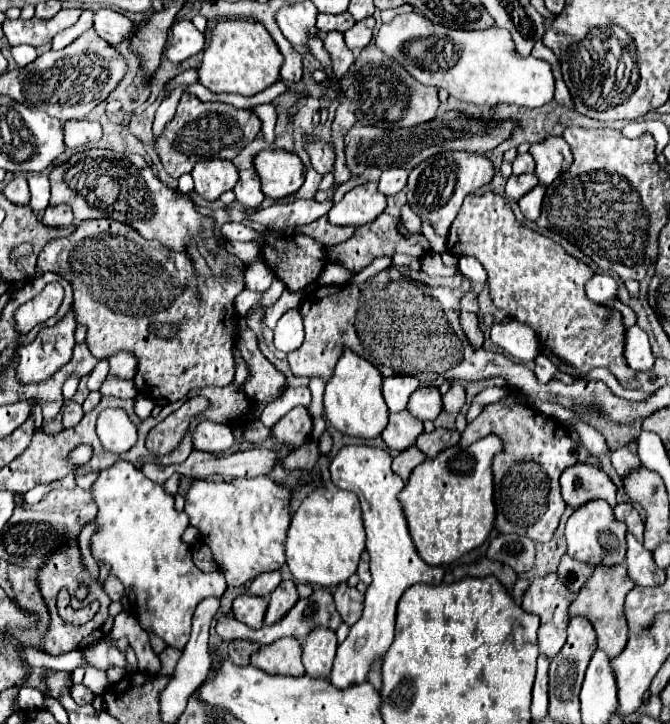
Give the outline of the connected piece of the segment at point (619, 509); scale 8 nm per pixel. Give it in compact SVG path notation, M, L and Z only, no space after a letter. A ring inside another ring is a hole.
M617 504L613 510L615 510L615 518L621 520L621 522L625 522L627 528L629 528L629 532L631 532L639 542L643 542L645 524L643 524L639 512L637 512L631 504Z

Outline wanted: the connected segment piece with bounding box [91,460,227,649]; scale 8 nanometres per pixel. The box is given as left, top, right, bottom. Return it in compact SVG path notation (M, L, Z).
M115 462L101 470L93 484L93 500L99 506L97 534L91 538L95 560L111 566L111 572L127 586L135 588L137 602L131 614L143 628L149 628L169 647L183 649L191 633L195 606L207 598L221 598L227 584L221 572L201 572L193 560L189 546L181 542L181 534L189 526L185 512L177 512L173 496L161 484L151 482L131 462Z

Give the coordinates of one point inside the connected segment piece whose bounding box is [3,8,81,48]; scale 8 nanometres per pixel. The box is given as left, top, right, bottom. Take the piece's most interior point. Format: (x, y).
(36, 32)

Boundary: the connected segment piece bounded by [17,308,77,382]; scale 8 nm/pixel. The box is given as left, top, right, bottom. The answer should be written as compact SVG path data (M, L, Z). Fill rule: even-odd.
M71 308L53 328L43 328L31 344L19 346L17 378L21 382L41 382L67 364L75 346L75 328L77 322Z

